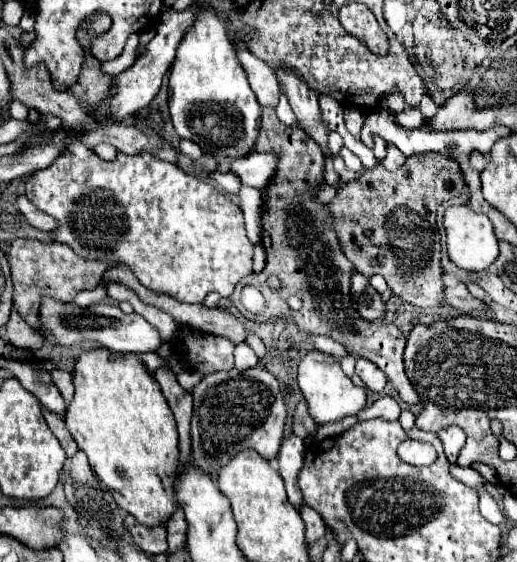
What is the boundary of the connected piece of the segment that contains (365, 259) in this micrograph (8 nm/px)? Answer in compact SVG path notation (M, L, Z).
M420 153L410 155L398 171L388 171L378 163L374 169L364 171L358 179L342 185L332 203L328 203L334 221L340 247L346 257L354 263L356 271L372 277L382 275L392 293L418 307L444 305L442 301L442 267L440 267L440 233L436 227L436 209L442 201L464 193L466 183L458 161L444 157L442 153Z

